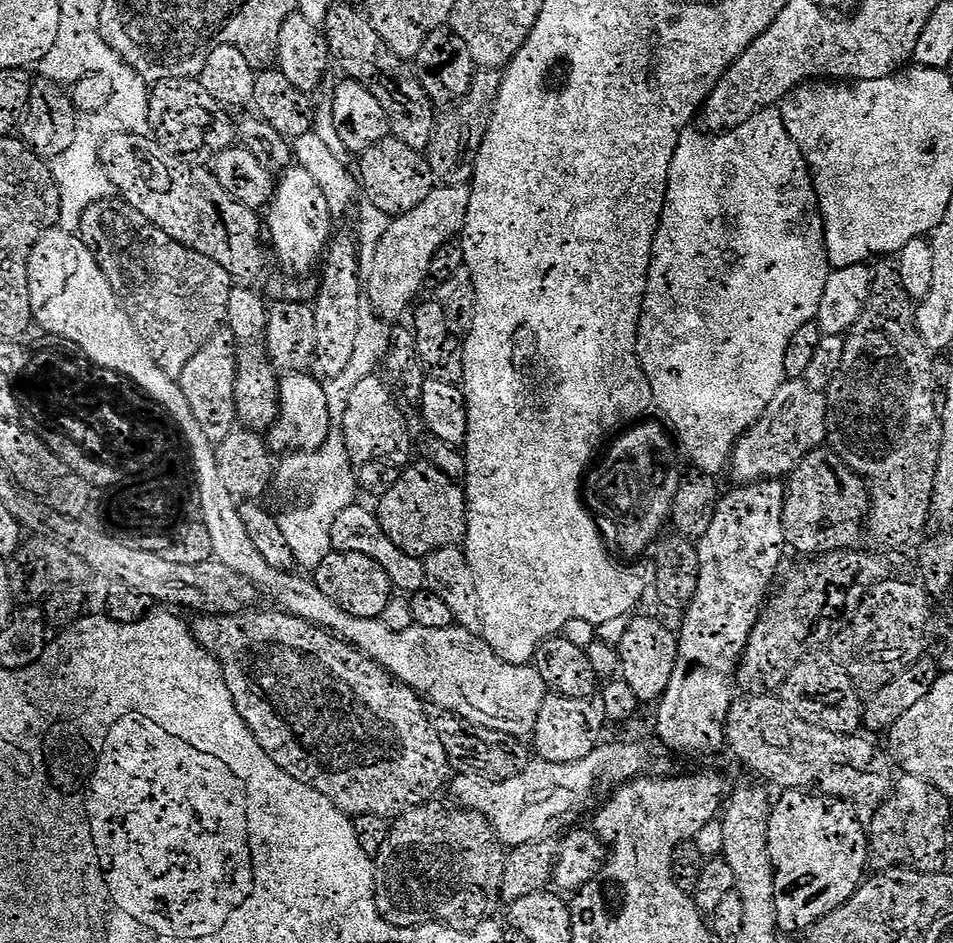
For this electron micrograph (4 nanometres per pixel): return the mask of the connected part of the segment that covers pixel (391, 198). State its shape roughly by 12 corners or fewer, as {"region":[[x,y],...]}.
{"region":[[390,134],[359,153],[363,195],[390,218],[434,187],[427,159]]}

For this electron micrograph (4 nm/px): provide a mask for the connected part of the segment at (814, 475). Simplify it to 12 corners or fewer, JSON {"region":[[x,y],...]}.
{"region":[[824,450],[786,480],[789,549],[827,554],[860,540],[864,482]]}

